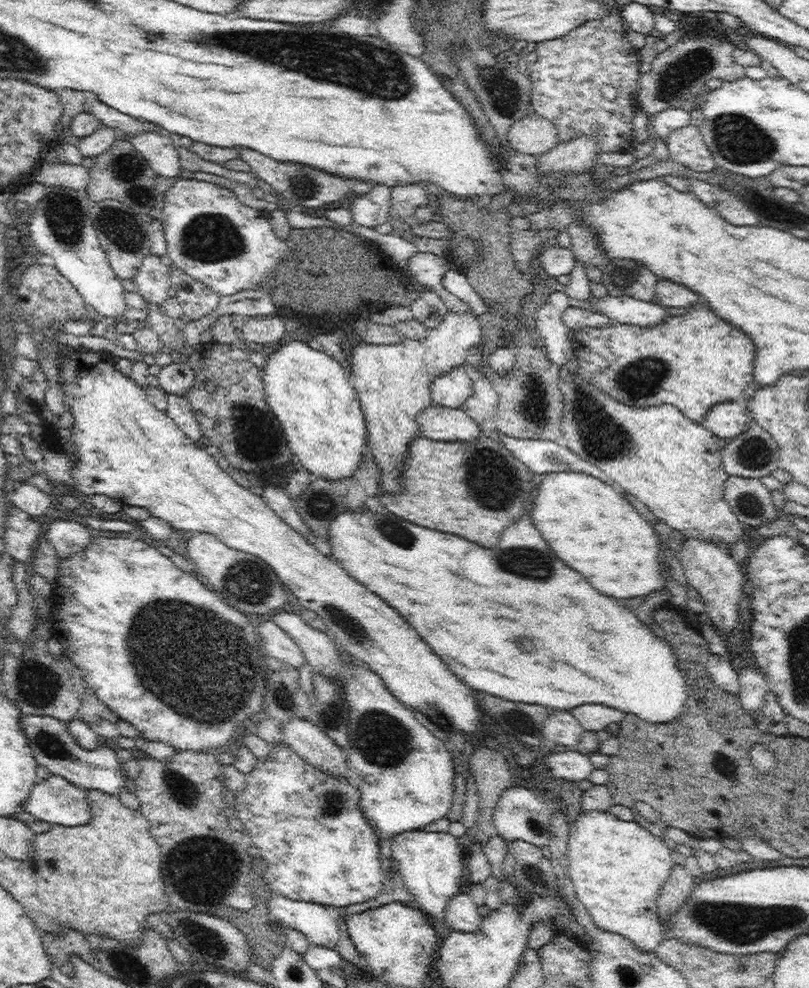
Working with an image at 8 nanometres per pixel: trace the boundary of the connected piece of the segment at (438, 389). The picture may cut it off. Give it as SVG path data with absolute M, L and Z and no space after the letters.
M463 366L436 377L430 384L434 407L462 409L474 392L473 382Z

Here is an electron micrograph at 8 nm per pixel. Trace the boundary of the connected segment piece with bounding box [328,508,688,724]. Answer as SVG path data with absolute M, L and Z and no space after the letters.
M362 508L358 512L342 510L328 526L328 543L332 549L331 556L336 558L342 567L350 573L360 584L368 586L372 592L376 592L380 598L384 598L392 608L402 614L422 636L432 650L450 666L450 670L464 682L468 682L474 690L482 690L506 700L514 702L526 702L526 704L541 704L553 710L569 710L582 706L582 704L603 704L610 708L618 708L624 714L635 714L638 720L650 724L668 724L676 720L682 714L682 708L688 700L688 682L682 669L678 667L679 657L674 649L667 643L665 638L660 638L628 608L616 604L612 598L596 592L590 582L576 570L570 570L546 544L546 540L540 536L540 532L534 528L528 512L526 516L516 522L514 526L506 528L506 534L500 538L500 544L494 550L486 550L478 544L472 544L460 536L434 532L430 528L424 528L412 524L391 512L380 514Z

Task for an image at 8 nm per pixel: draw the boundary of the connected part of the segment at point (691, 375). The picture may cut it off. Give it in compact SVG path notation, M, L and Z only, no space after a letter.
M692 306L682 316L668 316L659 326L642 328L613 322L608 327L585 327L576 330L575 355L581 377L598 391L610 395L620 404L630 407L658 407L670 404L686 418L702 423L710 408L742 399L750 382L754 382L756 346L738 328L718 320L704 306Z

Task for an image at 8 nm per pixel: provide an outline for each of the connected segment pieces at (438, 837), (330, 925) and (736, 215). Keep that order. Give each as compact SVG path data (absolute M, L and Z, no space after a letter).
M407 831L392 837L392 859L397 862L400 881L414 896L414 905L420 908L432 922L446 924L446 906L462 892L462 886L470 886L463 864L465 848L452 834L442 832Z
M276 893L268 899L268 910L273 921L302 932L309 945L329 948L340 942L335 906L289 899Z
M687 178L690 182L689 191L696 194L702 202L706 202L710 208L714 208L720 216L724 216L728 222L736 226L754 226L758 224L758 215L750 210L738 196L734 196L728 190L722 190L720 186L706 184L697 178Z

